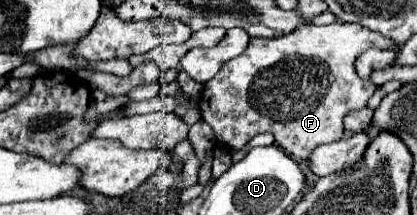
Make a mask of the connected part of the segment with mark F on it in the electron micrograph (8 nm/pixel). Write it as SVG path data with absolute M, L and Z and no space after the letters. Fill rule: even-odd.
M331 23L325 27L317 25L301 25L293 33L277 37L277 39L251 39L249 47L227 61L221 71L205 83L199 111L201 119L209 123L217 135L217 141L239 151L243 149L255 135L271 133L275 143L293 155L293 159L303 161L311 157L315 147L331 141L339 141L343 137L343 117L351 111L359 111L367 105L367 99L357 97L357 79L355 79L355 61L367 49L399 49L391 39L369 31L359 23Z

